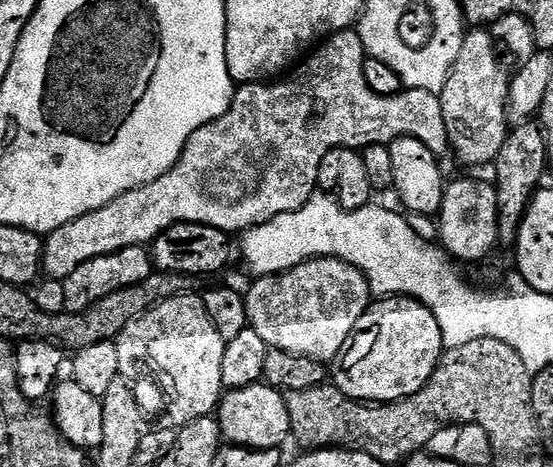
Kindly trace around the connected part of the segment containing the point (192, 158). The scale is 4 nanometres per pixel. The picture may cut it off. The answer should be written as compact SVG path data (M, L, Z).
M348 29L346 31L337 31L334 35L322 40L286 77L280 78L278 81L242 84L236 90L235 94L231 96L231 104L224 115L220 119L214 119L209 125L197 129L197 133L193 133L193 137L189 137L189 141L185 145L185 149L181 153L179 160L169 169L169 173L157 177L157 181L147 183L144 187L126 191L121 197L109 201L109 205L105 205L96 211L85 213L65 225L61 225L61 229L50 232L43 239L42 274L48 279L65 280L69 277L69 273L77 270L77 265L85 265L85 261L93 261L93 257L105 257L109 253L117 253L126 247L150 245L154 243L158 235L165 233L165 229L169 229L178 223L213 225L213 229L221 229L228 233L242 233L248 231L250 227L256 227L265 221L269 221L273 217L277 217L281 213L293 213L297 209L304 207L311 199L311 196L316 194L321 161L325 161L325 153L329 153L338 147L362 149L368 147L370 143L389 145L393 140L408 135L417 141L421 141L421 145L428 147L435 156L443 157L443 154L446 156L449 151L449 144L447 134L445 133L445 117L443 116L438 94L433 91L412 91L410 89L404 90L397 95L378 95L377 93L373 93L373 89L369 89L369 84L365 81L365 73L363 72L364 58L363 42L361 41L358 30Z

